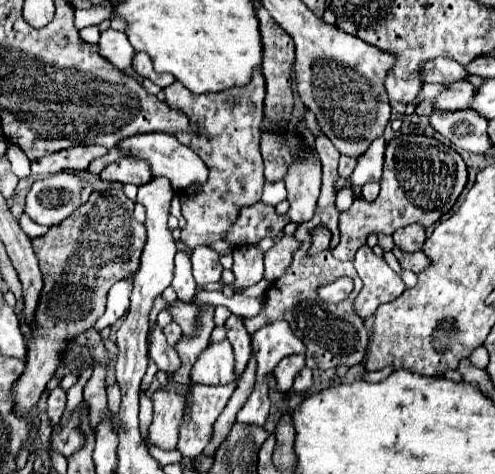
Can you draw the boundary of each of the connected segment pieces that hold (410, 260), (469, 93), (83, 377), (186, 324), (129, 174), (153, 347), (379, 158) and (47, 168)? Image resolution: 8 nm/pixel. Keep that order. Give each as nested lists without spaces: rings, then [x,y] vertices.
[[[394,248],[392,252],[394,252],[394,256],[398,258],[398,262],[400,262],[402,270],[412,270],[414,274],[420,274],[420,272],[430,264],[430,260],[428,260],[428,256],[426,256],[424,252],[408,254],[408,252],[400,250],[400,248]]]
[[[456,82],[450,88],[446,88],[440,96],[434,98],[432,112],[456,112],[468,108],[476,94],[476,88],[470,82]]]
[[[88,367],[82,374],[79,376],[78,381],[67,391],[67,404],[64,410],[64,416],[62,422],[55,426],[55,430],[60,430],[64,424],[70,419],[72,412],[77,408],[80,402],[83,401],[83,388],[86,385],[87,381],[92,375],[93,368]]]
[[[174,302],[174,304],[168,304],[168,312],[172,312],[172,320],[180,324],[182,328],[182,336],[188,336],[196,330],[196,316],[200,312],[198,306],[194,304],[184,304],[184,302]]]
[[[118,158],[116,162],[108,164],[100,174],[100,180],[106,182],[120,182],[120,184],[146,184],[152,174],[144,160],[130,160],[130,158]]]
[[[154,328],[150,334],[150,358],[156,362],[156,366],[160,370],[164,370],[166,374],[176,372],[176,368],[180,368],[180,358],[174,350],[174,346],[170,346],[166,342],[166,336],[162,332],[162,328]]]
[[[380,136],[370,144],[368,152],[358,158],[358,164],[352,174],[352,184],[364,186],[368,182],[380,182],[383,173],[384,153],[386,150],[386,141]]]
[[[76,146],[68,150],[54,152],[50,156],[44,156],[40,160],[32,162],[32,174],[34,176],[46,176],[46,174],[56,174],[62,170],[86,170],[88,164],[94,158],[104,156],[108,150],[104,146]]]

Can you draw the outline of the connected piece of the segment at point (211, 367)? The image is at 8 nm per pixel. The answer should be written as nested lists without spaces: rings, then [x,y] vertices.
[[[228,340],[210,342],[190,370],[194,384],[228,384],[234,382],[234,352]]]

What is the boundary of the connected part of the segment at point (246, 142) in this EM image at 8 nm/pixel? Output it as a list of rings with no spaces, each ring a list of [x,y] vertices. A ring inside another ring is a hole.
[[[262,70],[252,72],[252,80],[242,88],[226,88],[224,92],[210,94],[192,94],[180,82],[164,88],[164,102],[188,116],[190,128],[176,132],[176,140],[192,148],[208,166],[210,176],[204,184],[192,184],[184,188],[184,194],[194,198],[180,198],[182,216],[186,226],[180,232],[180,242],[194,250],[200,244],[224,240],[226,230],[236,220],[242,206],[256,204],[262,196],[264,184],[264,166],[260,156],[260,126],[262,126],[262,108],[264,108],[266,84]]]

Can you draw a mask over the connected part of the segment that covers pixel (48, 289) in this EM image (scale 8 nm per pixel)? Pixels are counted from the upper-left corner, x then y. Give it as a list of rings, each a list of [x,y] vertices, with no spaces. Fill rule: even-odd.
[[[110,188],[108,192],[92,192],[90,200],[76,208],[68,220],[62,220],[60,224],[52,226],[48,234],[34,238],[32,248],[36,252],[40,272],[44,276],[44,288],[40,292],[40,302],[36,308],[36,320],[30,324],[32,340],[26,340],[28,356],[26,356],[26,370],[14,384],[14,412],[24,416],[32,406],[36,406],[40,394],[44,392],[48,380],[54,376],[56,368],[60,366],[60,356],[64,356],[64,348],[78,338],[82,332],[90,330],[94,322],[104,314],[106,308],[106,294],[116,284],[116,280],[124,280],[128,272],[132,276],[136,274],[136,268],[140,266],[140,252],[144,250],[146,240],[146,228],[144,224],[138,224],[132,216],[134,202],[126,198],[122,188]]]

